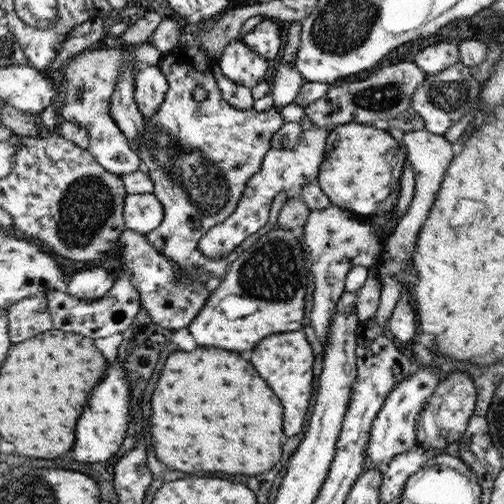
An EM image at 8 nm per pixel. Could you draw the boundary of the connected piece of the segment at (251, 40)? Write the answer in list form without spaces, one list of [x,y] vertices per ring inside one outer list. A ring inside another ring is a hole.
[[[265,18],[252,31],[240,36],[252,51],[265,59],[273,59],[284,47],[282,35],[285,25],[277,20]]]

